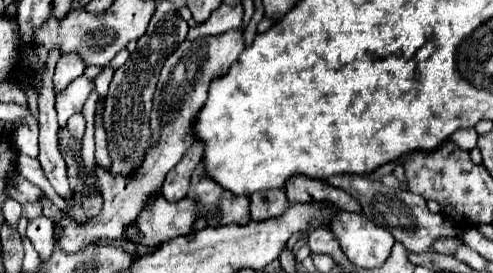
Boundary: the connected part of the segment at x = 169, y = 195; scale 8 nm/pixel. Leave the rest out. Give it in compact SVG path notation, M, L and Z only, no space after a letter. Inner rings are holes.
M194 141L186 155L180 159L180 163L168 171L164 185L162 185L162 195L166 201L180 201L186 197L188 187L190 187L190 175L194 167L202 161L202 145Z

